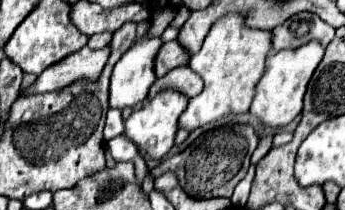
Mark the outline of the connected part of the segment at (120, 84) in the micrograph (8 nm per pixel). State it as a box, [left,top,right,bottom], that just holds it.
[110,33,162,109]

